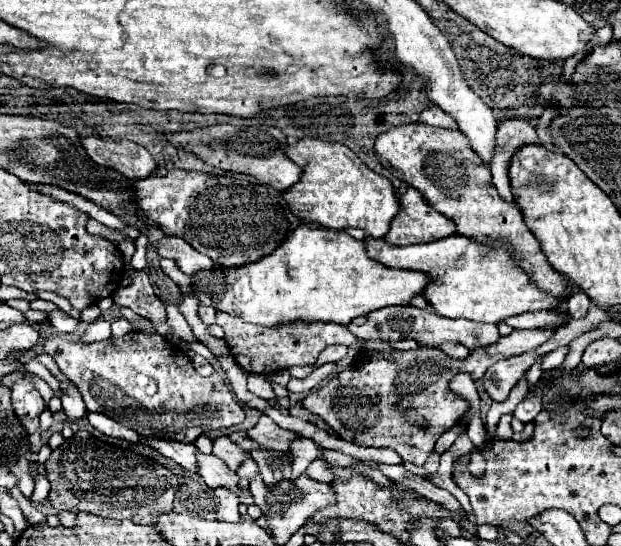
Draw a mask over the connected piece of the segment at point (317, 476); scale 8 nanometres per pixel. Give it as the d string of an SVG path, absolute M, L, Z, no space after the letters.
M315 458L315 460L309 464L307 474L309 474L313 480L319 480L319 482L331 482L331 480L333 480L333 472L329 470L327 460L323 460L323 458Z

